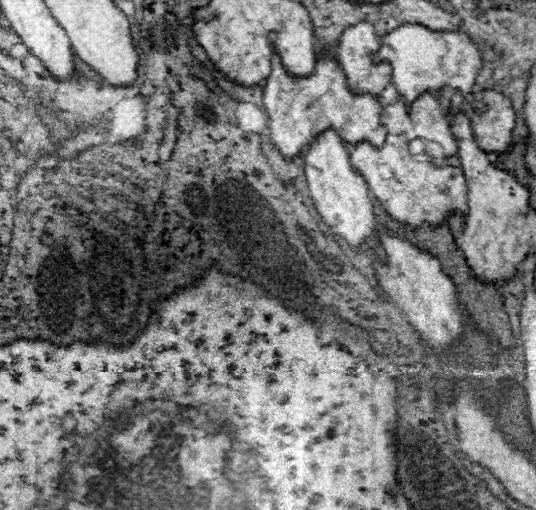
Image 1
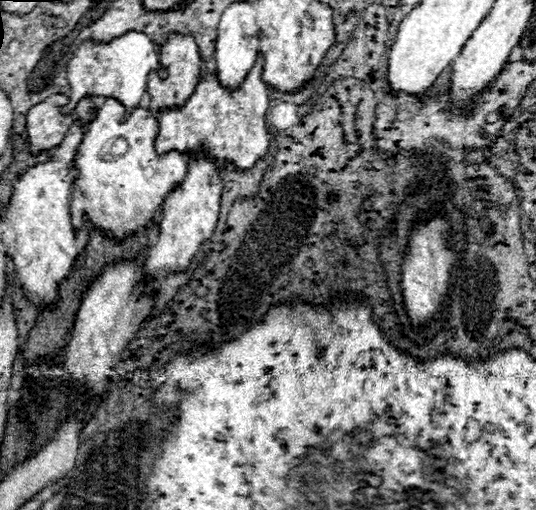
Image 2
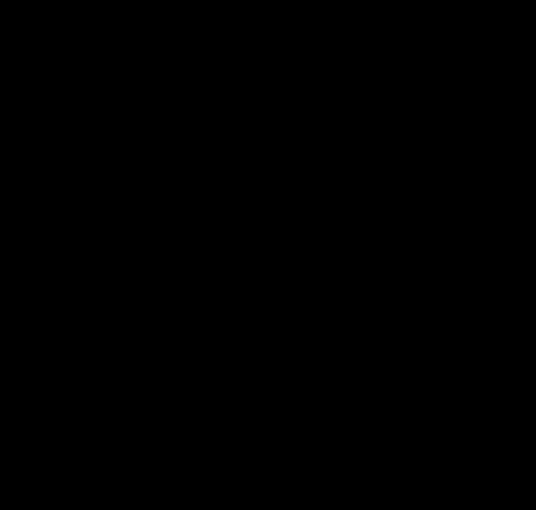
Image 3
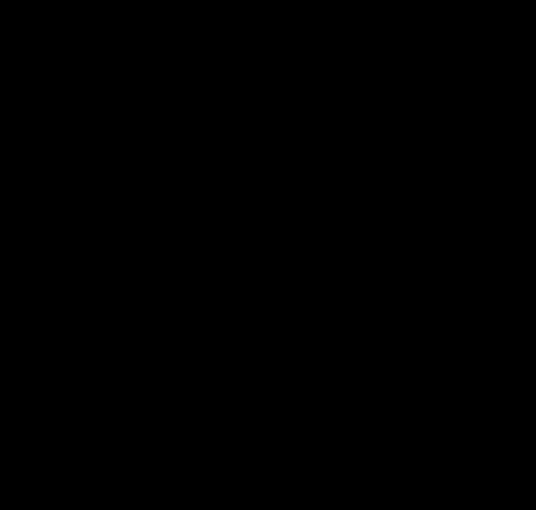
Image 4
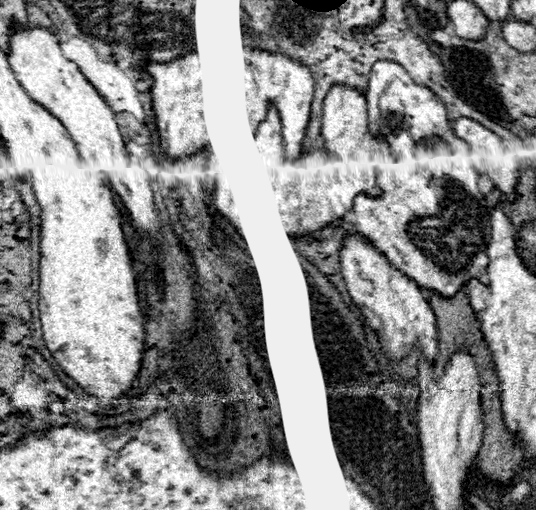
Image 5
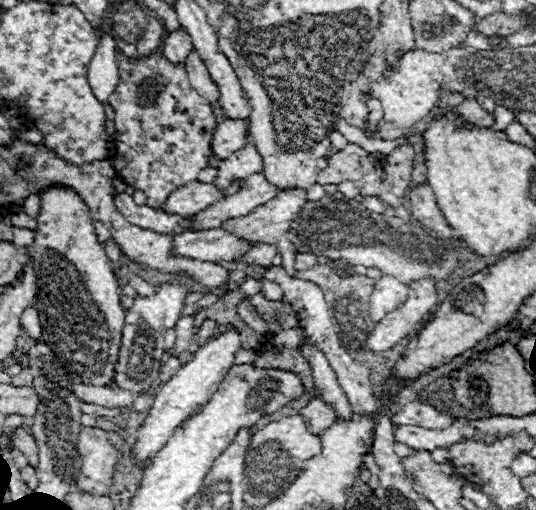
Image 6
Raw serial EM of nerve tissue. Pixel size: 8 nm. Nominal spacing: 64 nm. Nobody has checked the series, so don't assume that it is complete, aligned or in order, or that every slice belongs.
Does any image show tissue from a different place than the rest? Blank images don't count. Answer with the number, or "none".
6

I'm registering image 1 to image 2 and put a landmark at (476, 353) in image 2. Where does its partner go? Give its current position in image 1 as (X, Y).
(58, 352)

